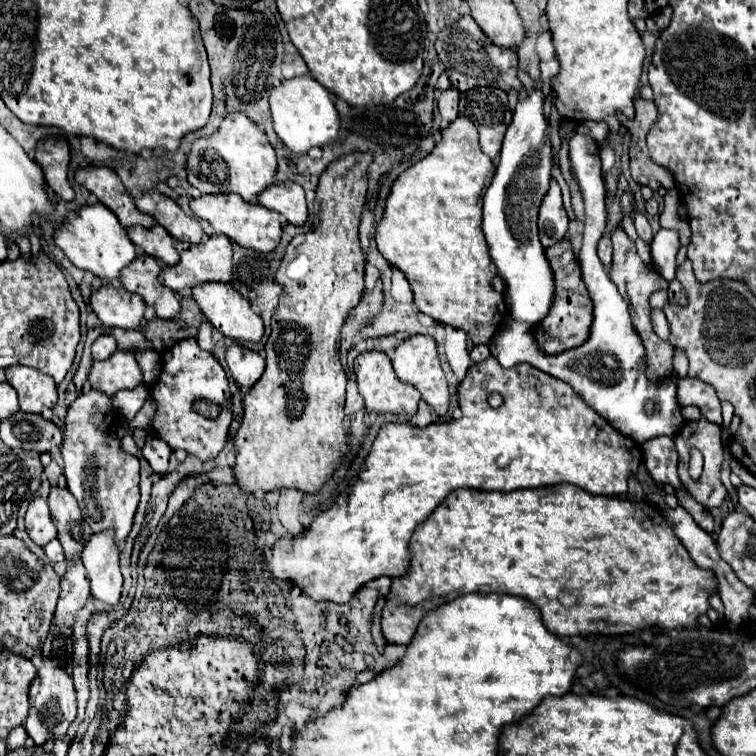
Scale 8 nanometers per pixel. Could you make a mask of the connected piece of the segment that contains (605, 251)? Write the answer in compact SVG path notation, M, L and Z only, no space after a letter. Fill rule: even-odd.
M604 235L602 239L600 239L600 245L598 245L598 257L600 257L600 261L606 265L606 269L610 267L610 263L612 263L612 241L610 241L610 237L608 235Z

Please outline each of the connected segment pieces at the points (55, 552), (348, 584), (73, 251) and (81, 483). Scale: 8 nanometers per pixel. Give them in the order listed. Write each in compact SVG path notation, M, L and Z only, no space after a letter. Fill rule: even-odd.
M52 539L48 545L44 545L44 551L46 551L46 555L48 555L48 559L50 559L52 563L62 563L62 561L64 561L64 553L62 553L60 541Z
M488 357L486 361L482 363L474 363L468 373L466 373L466 379L460 383L458 387L458 395L460 395L460 409L462 409L462 419L454 419L450 423L432 423L424 429L420 427L410 427L406 423L388 423L380 429L374 445L372 445L372 451L370 455L366 457L364 461L364 467L358 475L358 481L350 487L348 491L348 497L340 501L340 497L336 499L336 503L320 513L312 525L306 529L304 537L302 539L280 539L276 541L274 549L272 549L272 559L266 563L268 569L274 573L274 577L278 579L290 579L292 583L300 585L302 591L306 595L310 595L312 599L316 601L334 601L334 603L346 603L358 589L360 585L376 579L376 577L382 577L382 575L388 575L388 577L402 577L404 573L408 573L408 561L410 561L410 539L412 539L412 533L416 531L416 525L420 525L422 521L426 521L426 517L430 517L436 507L444 501L444 497L450 495L450 491L456 491L460 487L470 487L470 489L480 489L480 491L516 491L516 489L528 489L528 487L550 487L550 485L558 485L558 483L572 483L572 485L578 485L582 489L586 489L588 493L594 493L594 495L624 495L628 491L628 477L630 475L636 475L638 473L638 467L642 463L642 449L636 441L632 441L630 437L624 437L620 431L616 431L604 417L596 415L588 405L584 405L584 401L580 401L580 397L576 397L576 391L570 389L568 383L560 381L560 379L554 379L554 377L548 377L546 373L540 373L538 369L530 367L530 365L516 365L512 369L504 369L494 357ZM490 391L498 391L504 395L504 405L498 407L498 409L492 409L488 403L486 403L486 393Z
M102 203L86 205L80 211L70 213L64 221L64 227L54 233L54 241L78 269L90 271L102 281L120 281L122 269L136 259L136 247L132 245L126 229Z
M100 391L82 393L66 415L66 437L62 443L64 475L70 493L80 503L82 517L94 533L112 529L116 543L122 545L132 529L134 513L140 499L140 463L138 457L120 451L120 439L116 437L118 415L110 405L110 397Z

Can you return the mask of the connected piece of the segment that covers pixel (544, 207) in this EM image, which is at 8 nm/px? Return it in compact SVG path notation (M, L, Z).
M556 179L550 181L550 191L546 193L540 205L538 227L540 227L540 243L544 249L562 241L568 231L568 215L562 205L562 193Z

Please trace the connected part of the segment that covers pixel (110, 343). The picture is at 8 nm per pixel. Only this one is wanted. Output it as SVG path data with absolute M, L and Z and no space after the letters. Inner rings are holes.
M100 335L94 343L92 343L92 359L108 359L114 351L116 351L116 339L110 335Z

